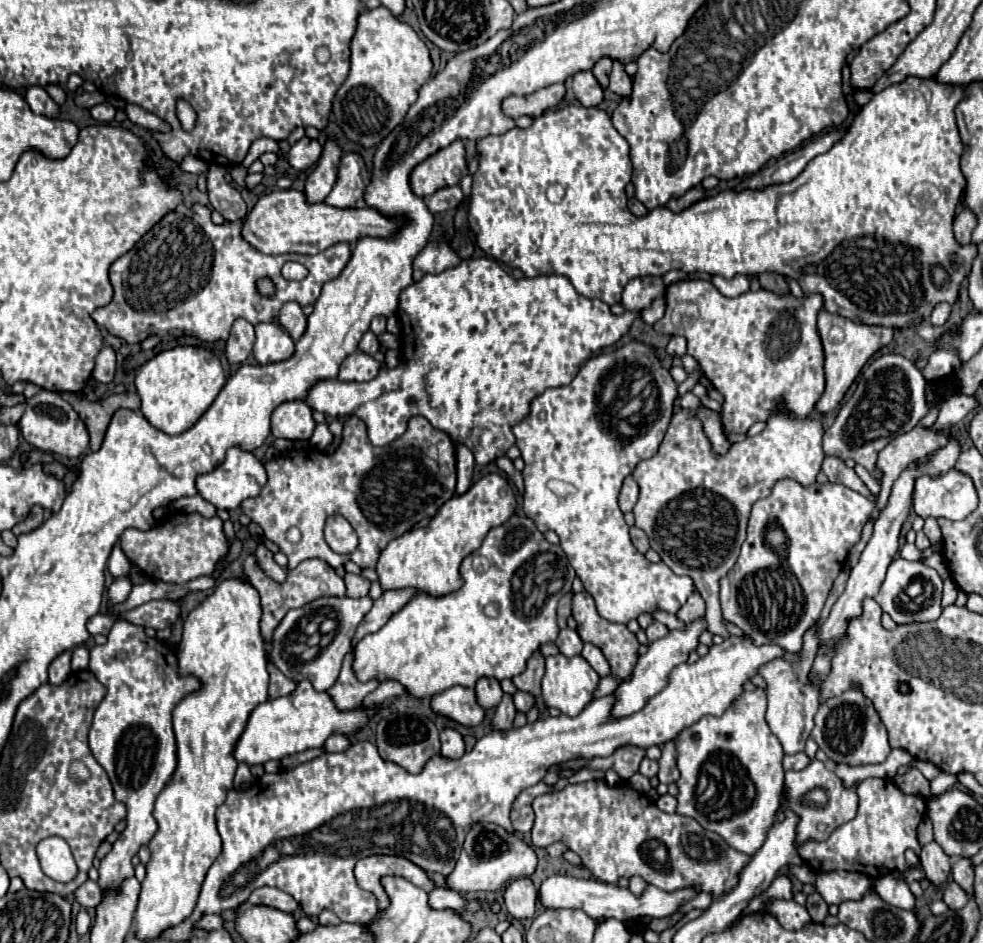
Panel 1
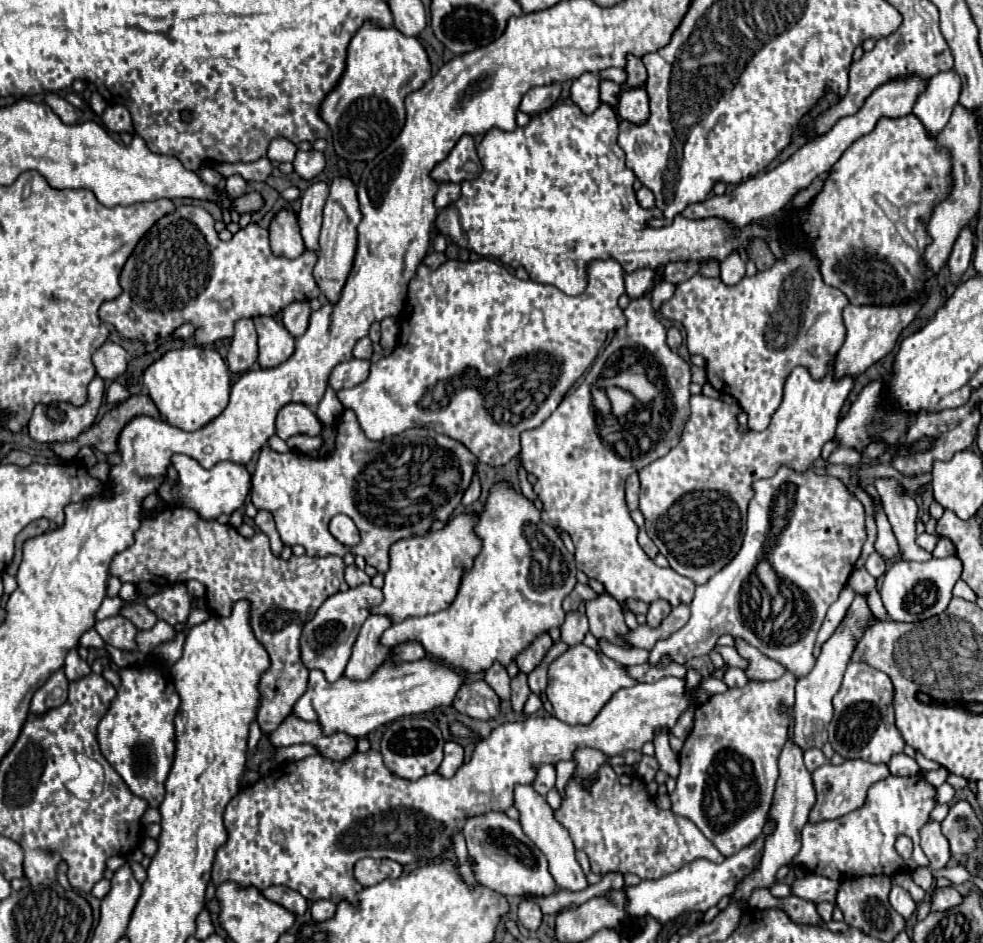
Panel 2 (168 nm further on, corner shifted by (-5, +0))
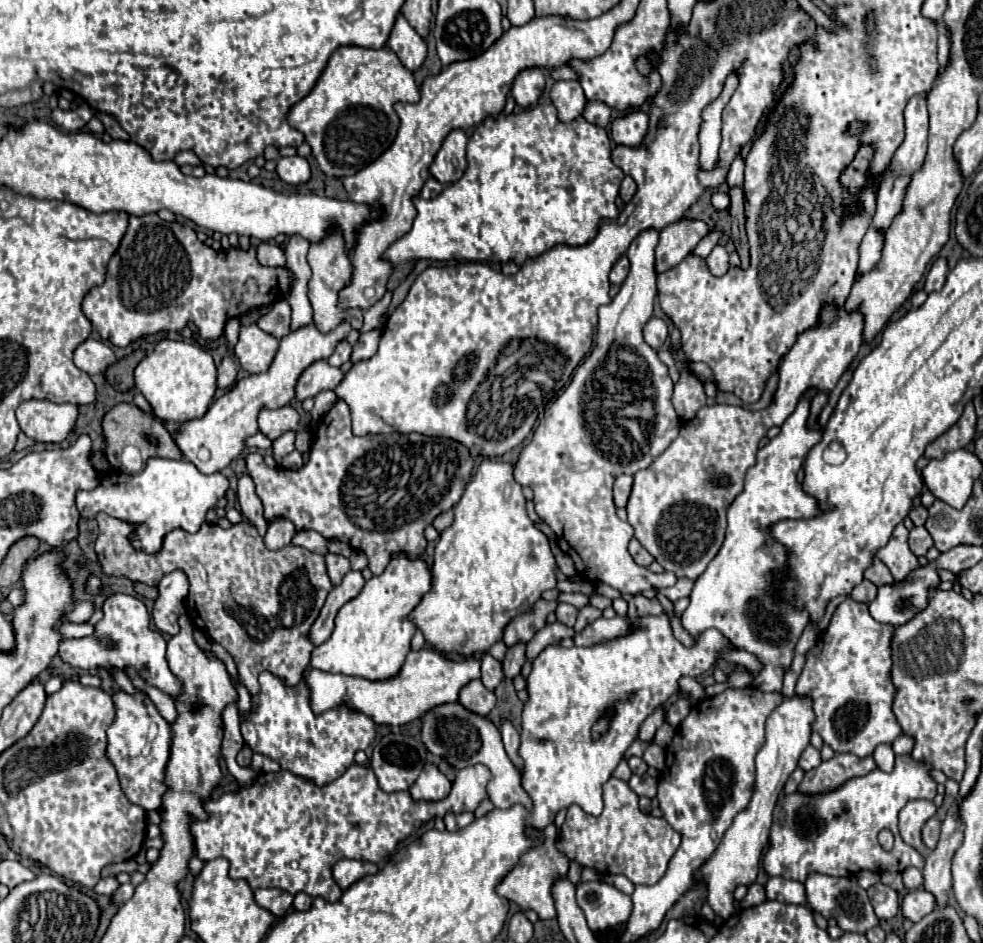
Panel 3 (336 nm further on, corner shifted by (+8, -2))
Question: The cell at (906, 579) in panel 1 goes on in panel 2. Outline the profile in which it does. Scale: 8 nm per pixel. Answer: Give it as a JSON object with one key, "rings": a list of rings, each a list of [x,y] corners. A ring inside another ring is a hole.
{"rings":[[[955,555],[945,559],[931,559],[925,563],[897,559],[891,565],[891,569],[885,571],[879,585],[879,593],[893,621],[923,621],[947,609],[953,597],[951,589],[959,577],[961,577],[961,563]]]}

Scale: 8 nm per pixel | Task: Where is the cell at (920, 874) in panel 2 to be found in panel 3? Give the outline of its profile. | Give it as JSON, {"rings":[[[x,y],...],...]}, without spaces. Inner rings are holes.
{"rings":[[[906,867],[902,871],[902,879],[904,879],[906,891],[914,891],[914,889],[922,887],[922,871],[916,867]]]}

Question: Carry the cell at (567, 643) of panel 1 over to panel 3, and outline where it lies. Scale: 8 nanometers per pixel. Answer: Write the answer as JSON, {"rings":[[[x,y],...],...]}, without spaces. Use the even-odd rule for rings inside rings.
{"rings":[[[560,603],[558,609],[556,609],[556,617],[558,617],[558,621],[562,621],[562,623],[568,625],[568,627],[574,627],[576,613],[578,613],[578,609],[576,609],[574,605],[568,605],[568,603]]]}

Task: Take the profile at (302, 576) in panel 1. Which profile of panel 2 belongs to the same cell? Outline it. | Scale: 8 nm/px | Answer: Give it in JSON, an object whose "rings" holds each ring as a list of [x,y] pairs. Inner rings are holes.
{"rings":[[[171,507],[163,509],[155,517],[143,519],[141,527],[135,531],[135,543],[127,547],[125,551],[117,553],[109,573],[117,575],[123,583],[139,583],[149,581],[159,587],[167,587],[171,583],[187,583],[189,579],[197,579],[207,587],[207,605],[213,615],[229,615],[231,603],[237,599],[249,599],[253,603],[251,609],[251,627],[255,637],[261,641],[261,645],[267,649],[271,657],[271,667],[267,673],[263,673],[259,681],[261,691],[261,707],[257,713],[257,723],[265,735],[273,733],[283,719],[291,713],[291,703],[303,695],[307,689],[307,677],[309,671],[299,663],[299,631],[311,615],[319,609],[319,605],[331,597],[333,593],[347,591],[347,583],[343,579],[343,559],[329,555],[329,557],[291,557],[289,561],[275,559],[275,555],[269,549],[269,539],[257,531],[251,539],[241,537],[231,525],[221,525],[217,521],[203,521],[203,517],[187,507]]]}

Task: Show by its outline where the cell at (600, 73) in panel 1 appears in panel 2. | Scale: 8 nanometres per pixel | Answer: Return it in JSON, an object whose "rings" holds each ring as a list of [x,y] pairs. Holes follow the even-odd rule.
{"rings":[[[601,79],[601,101],[603,103],[615,107],[619,99],[619,91],[621,91],[621,85],[617,85],[611,79]]]}

